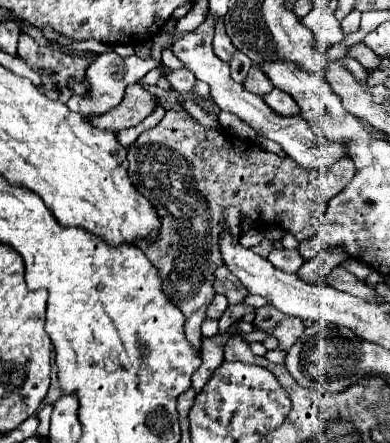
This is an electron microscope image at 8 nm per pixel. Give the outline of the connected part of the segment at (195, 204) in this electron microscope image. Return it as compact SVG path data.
M172 110L166 112L158 126L142 132L140 138L128 148L128 162L128 174L134 188L150 200L162 222L156 240L136 240L136 246L140 246L148 260L160 270L164 280L162 290L186 316L186 338L198 350L202 340L200 324L206 318L206 308L210 300L214 298L214 270L224 264L218 248L222 222L228 222L234 236L240 236L240 216L246 216L256 224L266 222L272 226L280 226L282 230L292 232L298 240L306 240L314 236L314 232L318 232L318 228L322 226L322 216L326 212L328 200L342 192L356 172L354 162L348 156L328 168L306 170L294 164L294 160L290 160L288 156L280 158L272 152L258 148L256 144L252 146L246 140L234 138L232 134L224 136L224 132L218 128L202 128L194 118L186 116L186 112Z

